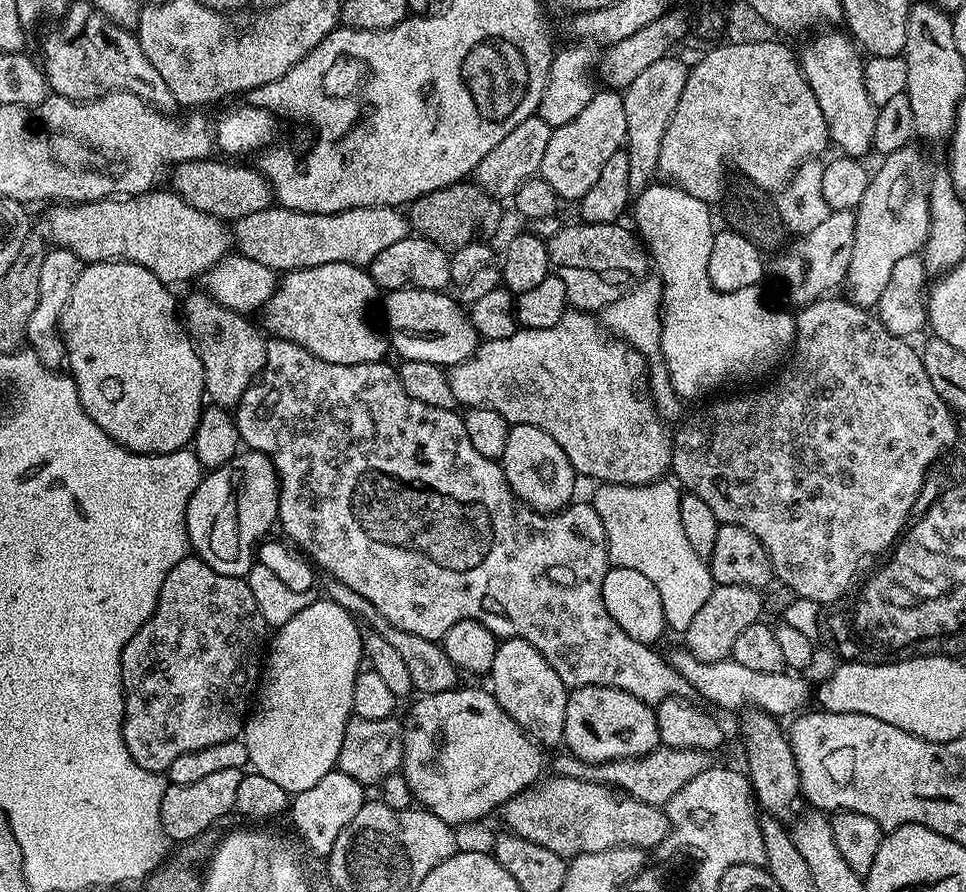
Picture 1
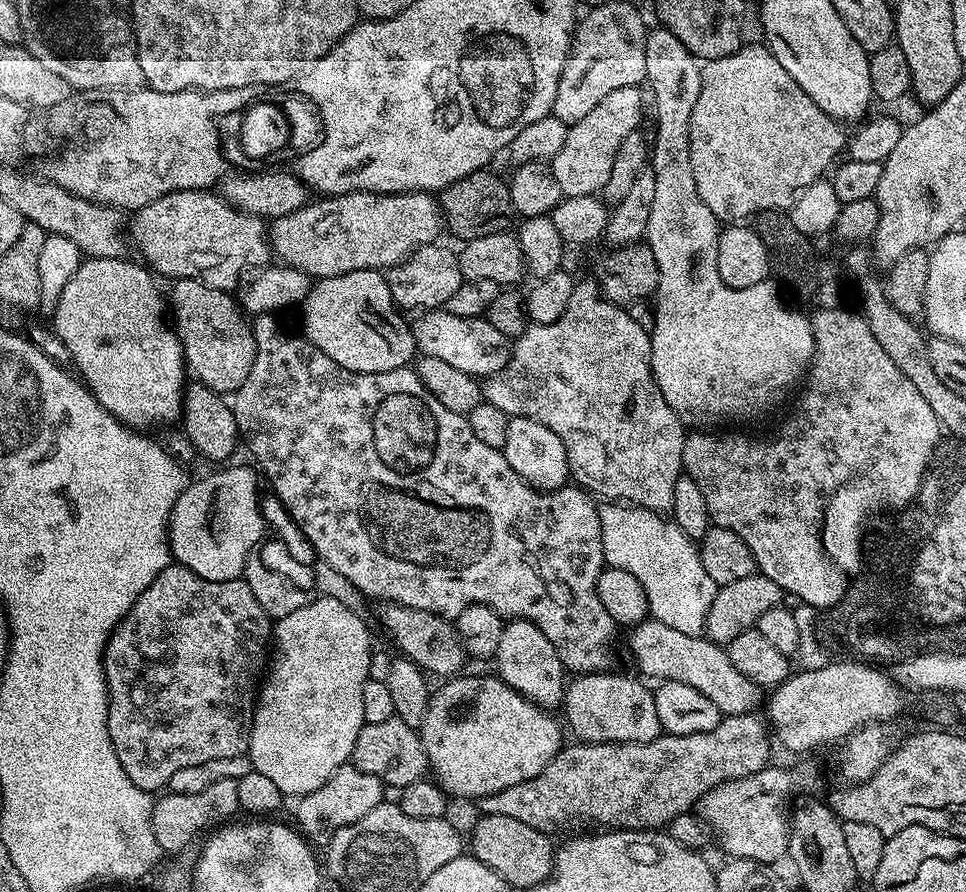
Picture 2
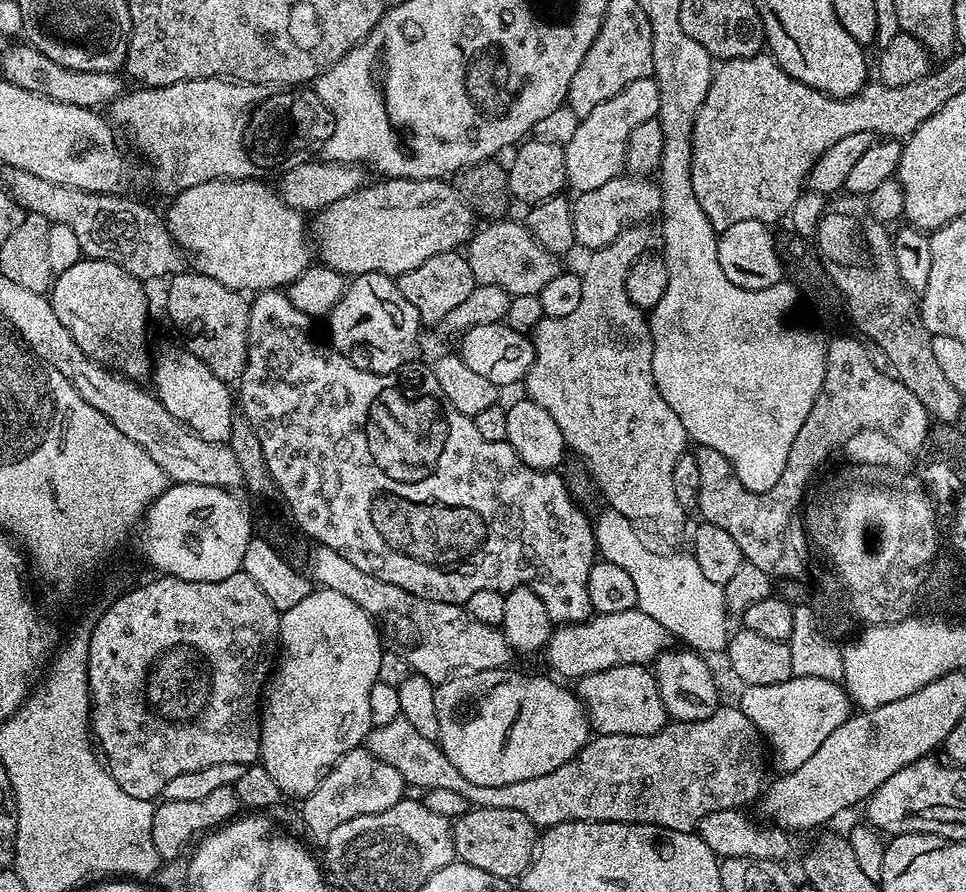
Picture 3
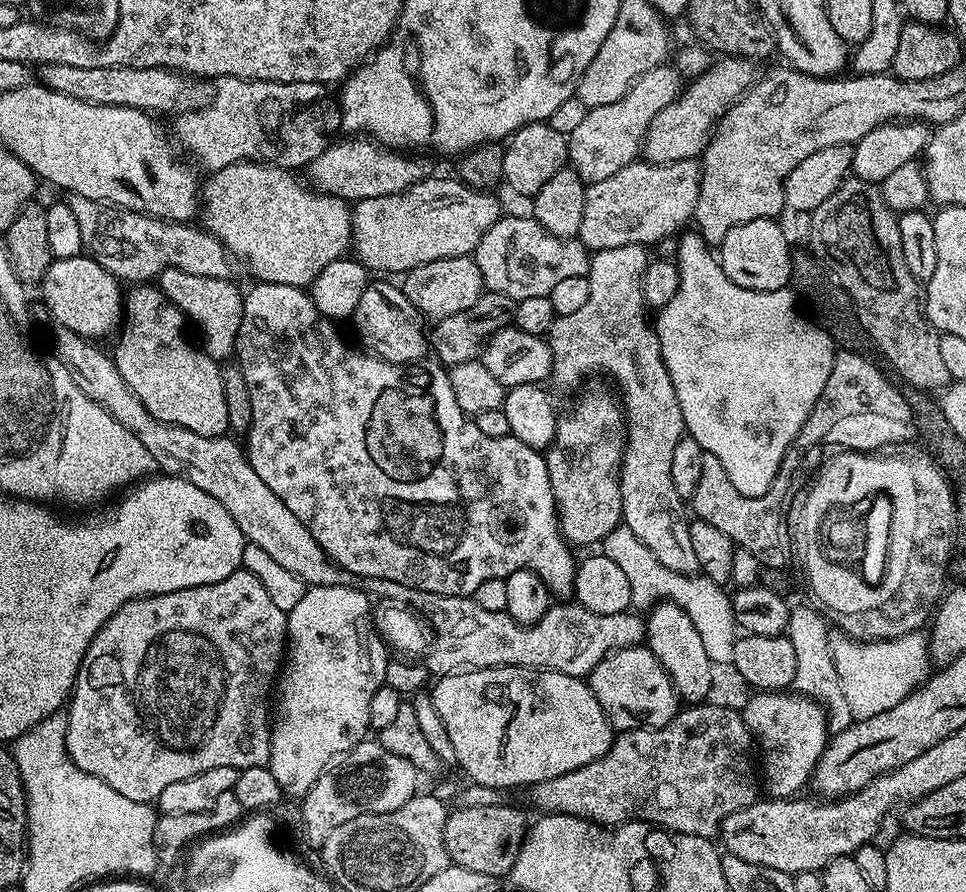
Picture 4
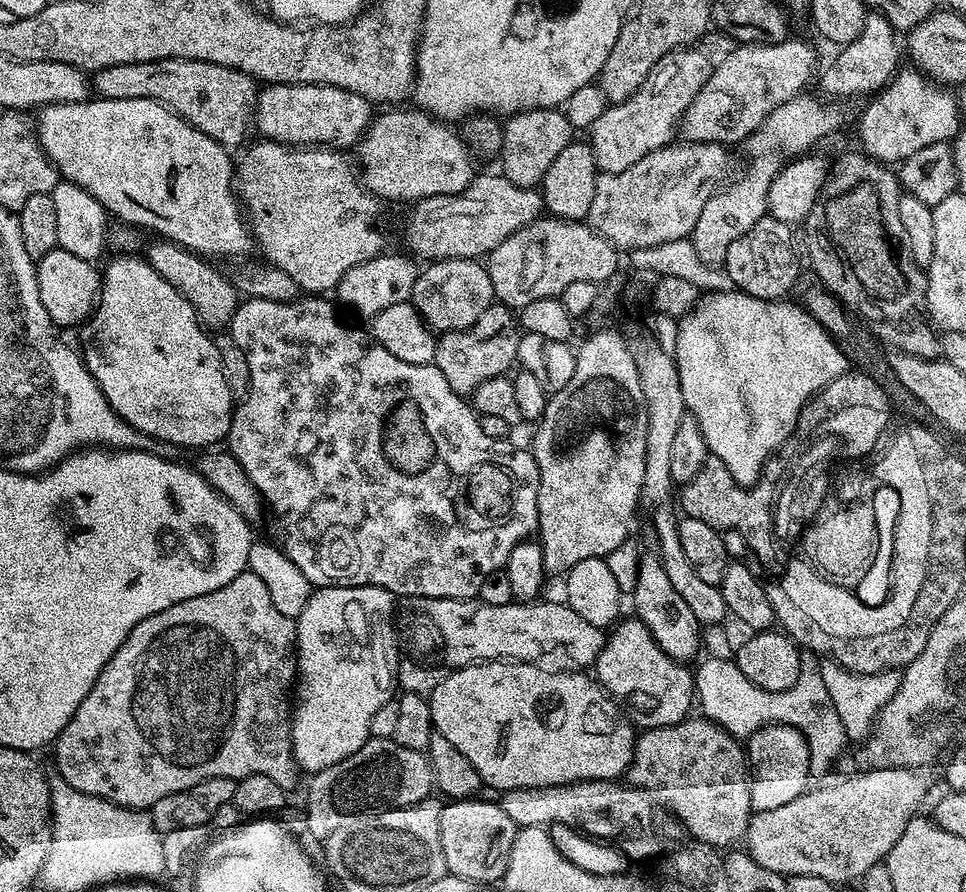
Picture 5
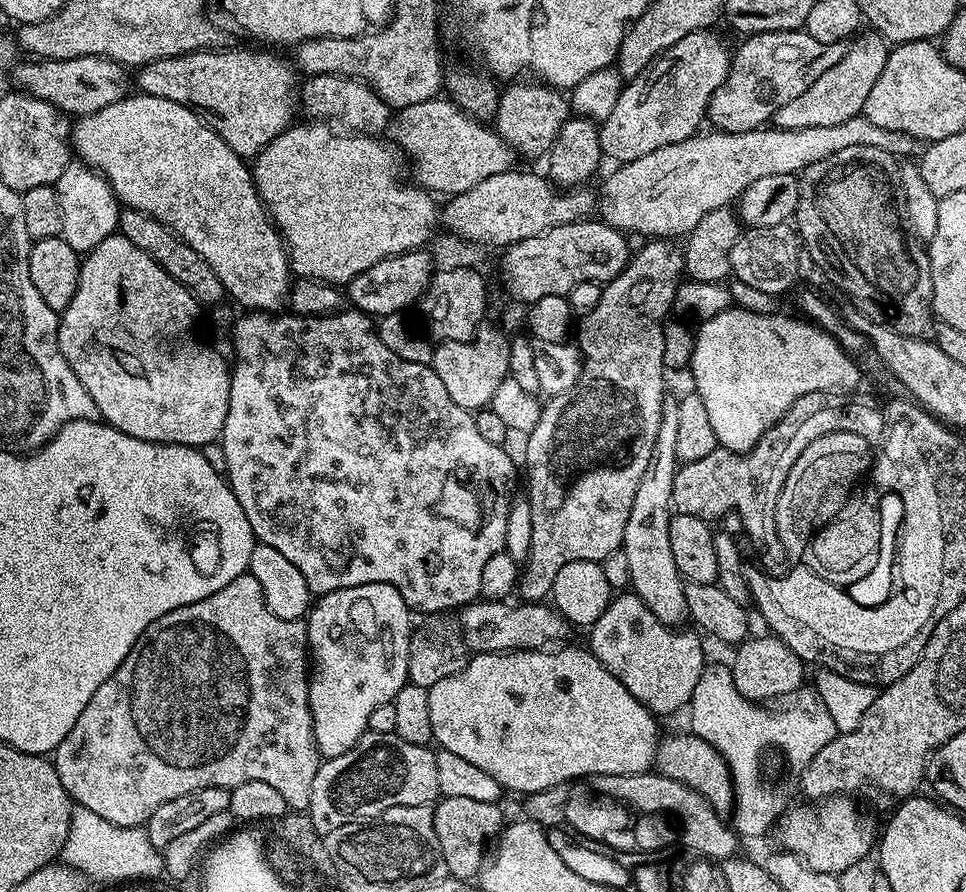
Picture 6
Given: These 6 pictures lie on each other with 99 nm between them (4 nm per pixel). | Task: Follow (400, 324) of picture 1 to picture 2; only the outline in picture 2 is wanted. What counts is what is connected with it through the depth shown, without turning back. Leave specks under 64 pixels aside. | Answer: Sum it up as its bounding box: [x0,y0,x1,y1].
[412,310,512,378]

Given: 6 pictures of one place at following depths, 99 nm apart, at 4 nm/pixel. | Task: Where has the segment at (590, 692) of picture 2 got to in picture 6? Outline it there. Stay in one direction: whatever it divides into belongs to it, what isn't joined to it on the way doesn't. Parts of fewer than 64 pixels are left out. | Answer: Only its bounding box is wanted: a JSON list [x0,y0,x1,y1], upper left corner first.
[590,594,706,718]

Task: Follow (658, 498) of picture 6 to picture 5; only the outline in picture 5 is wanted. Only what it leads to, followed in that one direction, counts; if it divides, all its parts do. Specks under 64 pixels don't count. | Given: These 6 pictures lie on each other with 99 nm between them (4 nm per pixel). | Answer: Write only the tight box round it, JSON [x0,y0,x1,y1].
[630,551,702,662]

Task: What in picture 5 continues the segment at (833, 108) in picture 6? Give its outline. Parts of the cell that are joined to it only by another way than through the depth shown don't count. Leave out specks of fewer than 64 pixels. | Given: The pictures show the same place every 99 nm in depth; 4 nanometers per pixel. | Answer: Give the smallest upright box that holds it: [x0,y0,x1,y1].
[820,11,902,100]

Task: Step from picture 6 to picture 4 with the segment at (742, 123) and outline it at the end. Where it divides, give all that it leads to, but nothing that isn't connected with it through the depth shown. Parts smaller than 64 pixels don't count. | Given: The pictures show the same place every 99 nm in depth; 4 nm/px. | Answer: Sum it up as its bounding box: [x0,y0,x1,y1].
[642,56,758,164]

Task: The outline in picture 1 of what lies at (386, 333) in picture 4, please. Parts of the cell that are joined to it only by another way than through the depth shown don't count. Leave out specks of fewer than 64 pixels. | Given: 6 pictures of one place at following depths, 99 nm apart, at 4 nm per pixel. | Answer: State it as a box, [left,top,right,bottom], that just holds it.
[262,262,390,366]

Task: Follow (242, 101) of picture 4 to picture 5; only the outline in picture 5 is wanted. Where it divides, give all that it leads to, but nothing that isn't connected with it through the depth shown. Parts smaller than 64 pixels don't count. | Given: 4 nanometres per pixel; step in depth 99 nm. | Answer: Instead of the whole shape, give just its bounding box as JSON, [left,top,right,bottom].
[254,84,373,150]

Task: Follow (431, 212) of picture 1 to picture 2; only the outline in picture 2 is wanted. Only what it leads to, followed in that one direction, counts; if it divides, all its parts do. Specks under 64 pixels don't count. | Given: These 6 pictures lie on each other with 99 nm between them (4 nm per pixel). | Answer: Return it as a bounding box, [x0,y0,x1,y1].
[438,170,514,242]

